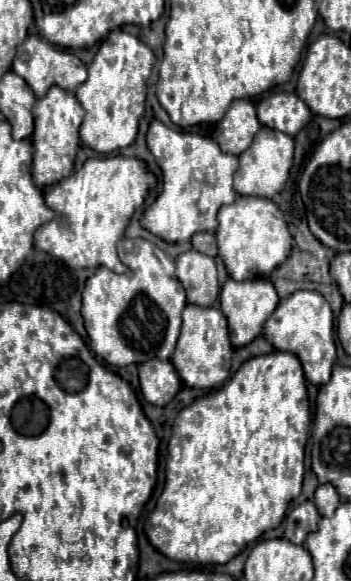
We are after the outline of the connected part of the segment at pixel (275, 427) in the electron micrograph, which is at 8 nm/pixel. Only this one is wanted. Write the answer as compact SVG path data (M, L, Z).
M272 351L268 355L256 355L256 357L250 357L248 361L244 361L240 365L240 369L234 373L234 377L222 385L222 389L216 389L216 391L196 399L192 405L188 405L180 411L174 425L170 427L168 437L164 437L168 441L166 447L159 446L159 456L164 456L166 460L164 470L166 483L164 483L164 491L162 491L158 503L147 513L144 529L146 529L150 543L168 559L182 561L182 563L202 563L202 565L214 563L216 565L216 563L228 563L248 543L255 542L261 537L266 529L278 527L285 518L290 501L296 499L302 489L305 473L302 459L305 456L308 429L310 429L310 401L308 401L306 379L304 379L304 371L300 367L300 359L296 359L296 355L286 353L286 351Z

